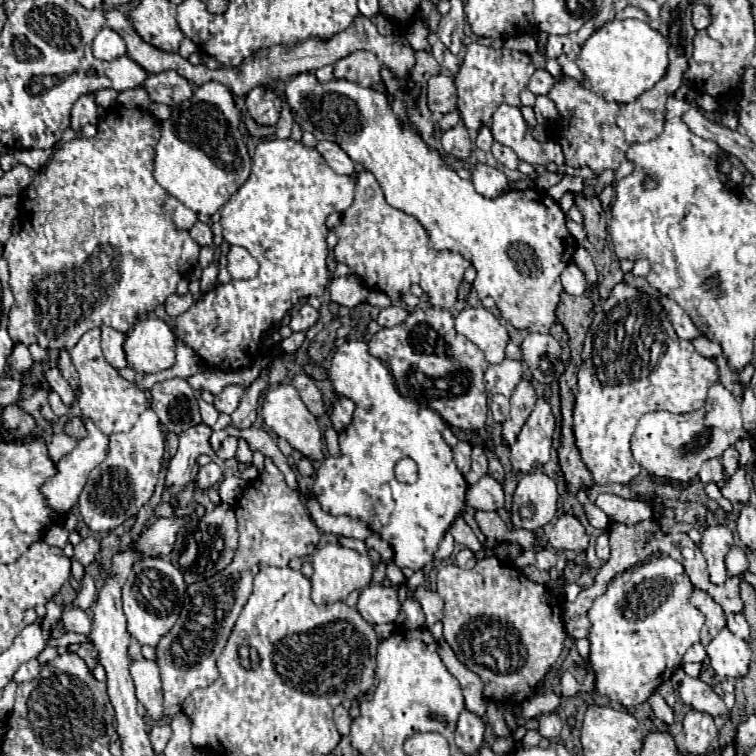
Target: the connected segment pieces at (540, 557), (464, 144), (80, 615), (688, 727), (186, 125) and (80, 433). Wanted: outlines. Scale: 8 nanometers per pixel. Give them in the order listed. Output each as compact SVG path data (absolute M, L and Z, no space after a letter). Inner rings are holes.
M546 547L544 551L540 551L536 555L536 567L540 571L550 571L556 565L556 555L558 555L558 551L554 551L552 547Z
M460 123L460 125L452 127L450 131L446 131L442 135L442 149L444 149L444 153L466 161L472 153L472 141L468 137L468 129Z
M70 607L64 611L62 615L62 625L66 631L74 631L74 633L84 633L88 635L92 631L92 621L88 619L88 615L78 609L78 607Z
M688 711L684 721L684 751L690 755L706 755L718 737L718 727L714 717L700 711Z
M208 81L200 85L194 95L172 109L172 115L162 121L162 137L156 145L154 155L154 179L158 185L178 201L182 201L188 209L198 215L214 215L222 205L240 189L240 185L248 179L252 169L252 159L248 155L242 131L240 111L232 99L232 93L226 85L218 81Z
M72 417L72 419L68 419L68 421L64 423L62 431L64 431L66 435L78 439L78 441L80 441L82 437L86 437L86 427L84 427L84 421L82 421L80 417Z

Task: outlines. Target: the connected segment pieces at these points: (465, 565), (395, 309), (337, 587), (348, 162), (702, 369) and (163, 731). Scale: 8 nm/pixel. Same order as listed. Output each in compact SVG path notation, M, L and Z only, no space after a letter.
M464 547L456 555L456 565L462 567L462 569L472 569L476 565L476 555L468 547Z
M390 305L378 313L376 321L380 327L394 327L394 325L400 325L406 317L408 317L408 311L402 305Z
M328 543L314 553L312 565L314 565L312 601L318 605L334 603L334 601L346 601L350 591L364 589L370 585L372 571L374 571L374 563L366 553L358 553L358 551L352 551L352 549L346 549L342 545L334 545L334 543Z
M320 141L316 145L316 149L326 159L326 163L330 165L330 169L334 169L336 173L342 173L342 175L352 175L354 173L354 161L336 143L332 143L332 141Z
M618 283L610 295L600 303L600 311L594 315L590 331L584 341L582 367L578 371L578 395L574 407L574 435L580 449L582 461L592 473L598 485L622 483L628 485L638 473L640 465L634 461L630 451L630 439L638 419L650 411L670 413L692 413L698 411L704 401L708 387L718 381L718 367L714 359L706 359L696 353L690 341L680 339L660 307L658 299L632 287L630 283Z
M156 725L156 727L152 727L152 731L150 731L150 741L152 741L154 751L156 751L158 755L162 755L162 751L164 751L170 735L172 735L172 729L170 729L168 725Z

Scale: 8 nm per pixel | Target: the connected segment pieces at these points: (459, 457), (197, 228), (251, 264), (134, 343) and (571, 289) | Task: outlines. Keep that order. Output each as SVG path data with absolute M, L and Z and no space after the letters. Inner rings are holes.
M458 441L458 445L452 449L454 451L454 461L458 465L458 469L466 475L470 471L470 453L472 453L472 445L466 441Z
M198 221L188 233L190 233L190 237L192 237L200 247L204 247L204 245L212 247L212 231L210 231L210 227L208 227L206 223Z
M238 245L228 251L228 271L234 279L254 279L258 275L258 261Z
M156 315L140 321L124 343L126 359L136 373L158 373L176 361L176 337Z
M570 263L562 273L562 285L564 285L566 293L582 295L586 291L586 277L574 263Z

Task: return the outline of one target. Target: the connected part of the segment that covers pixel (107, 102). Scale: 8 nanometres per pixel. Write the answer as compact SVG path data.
M102 89L102 91L96 93L96 103L100 107L108 109L108 107L112 107L116 103L116 97L118 97L118 93L114 89Z

